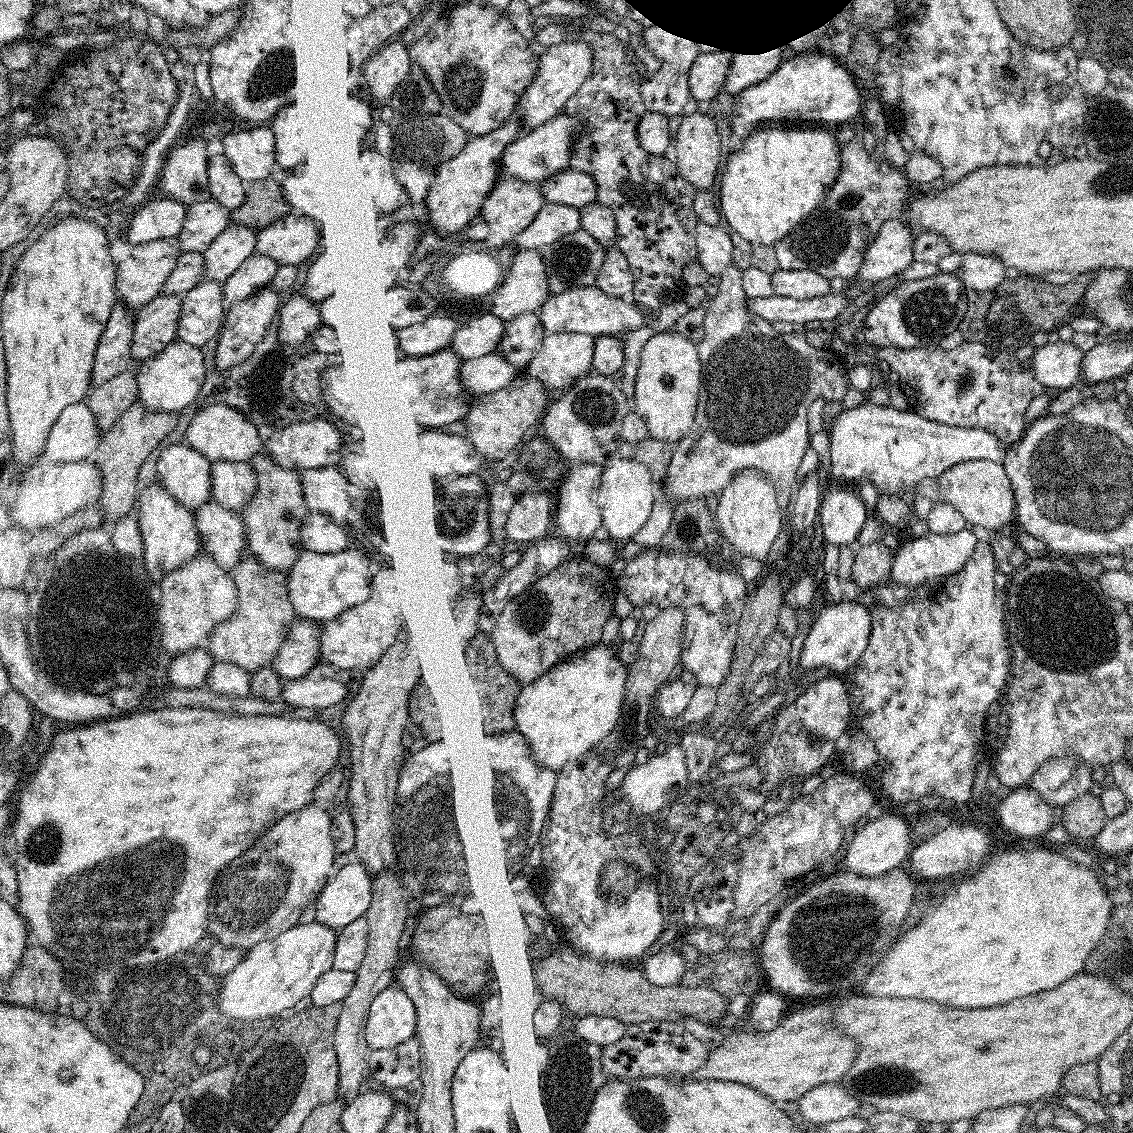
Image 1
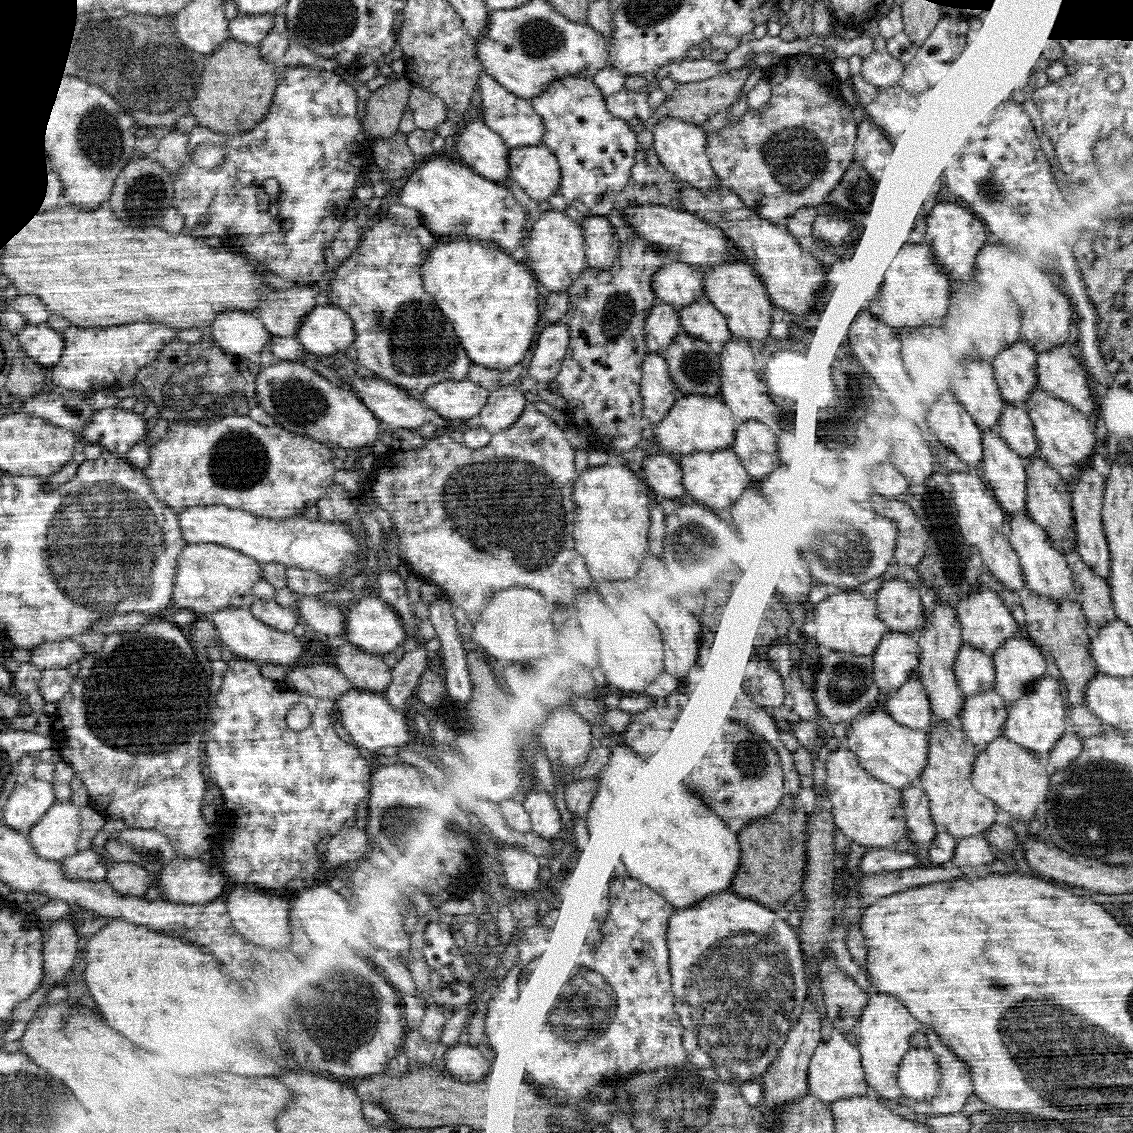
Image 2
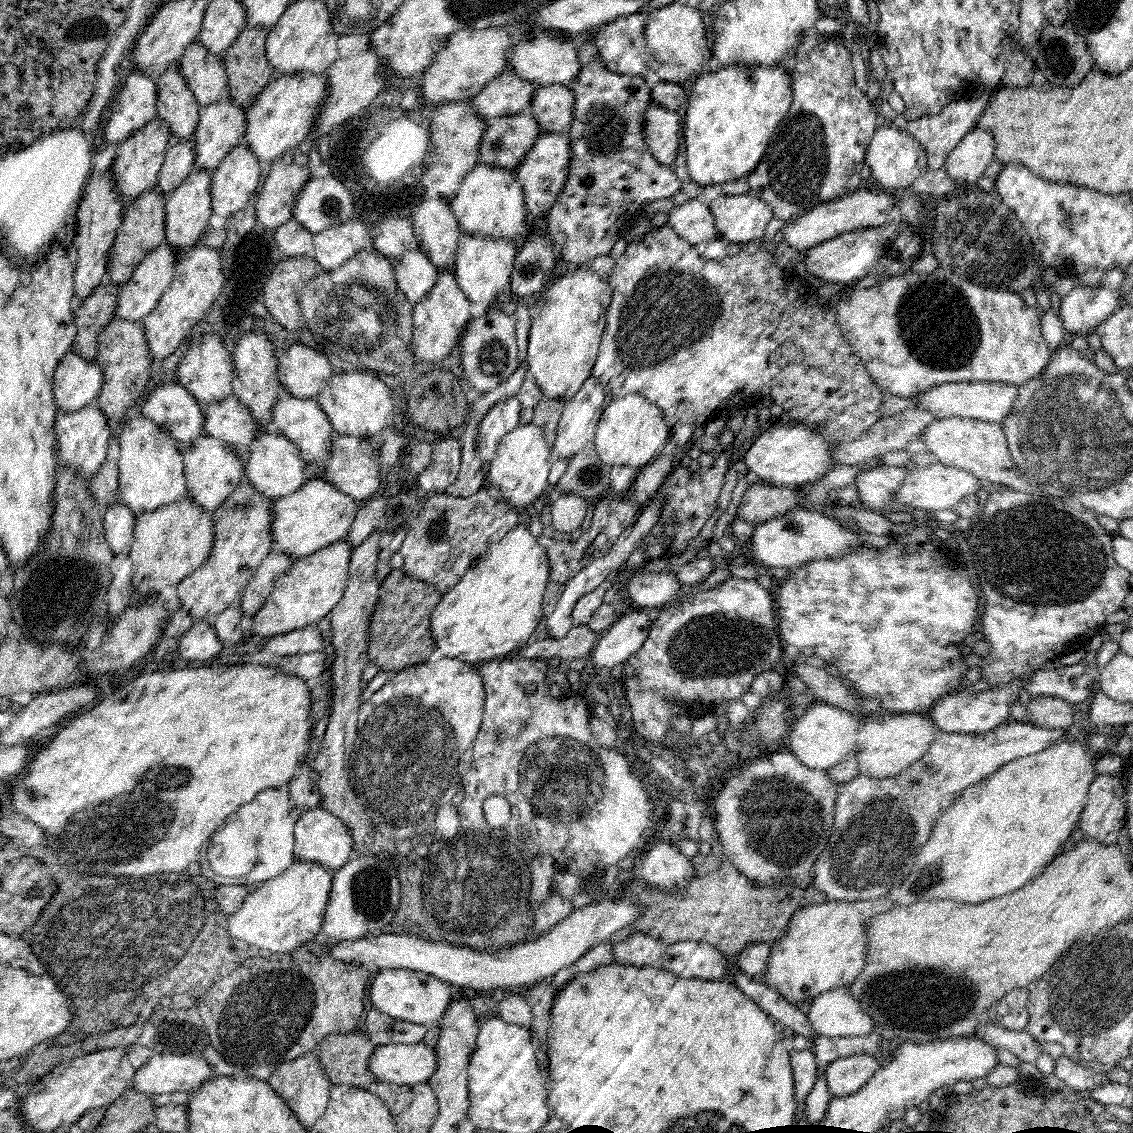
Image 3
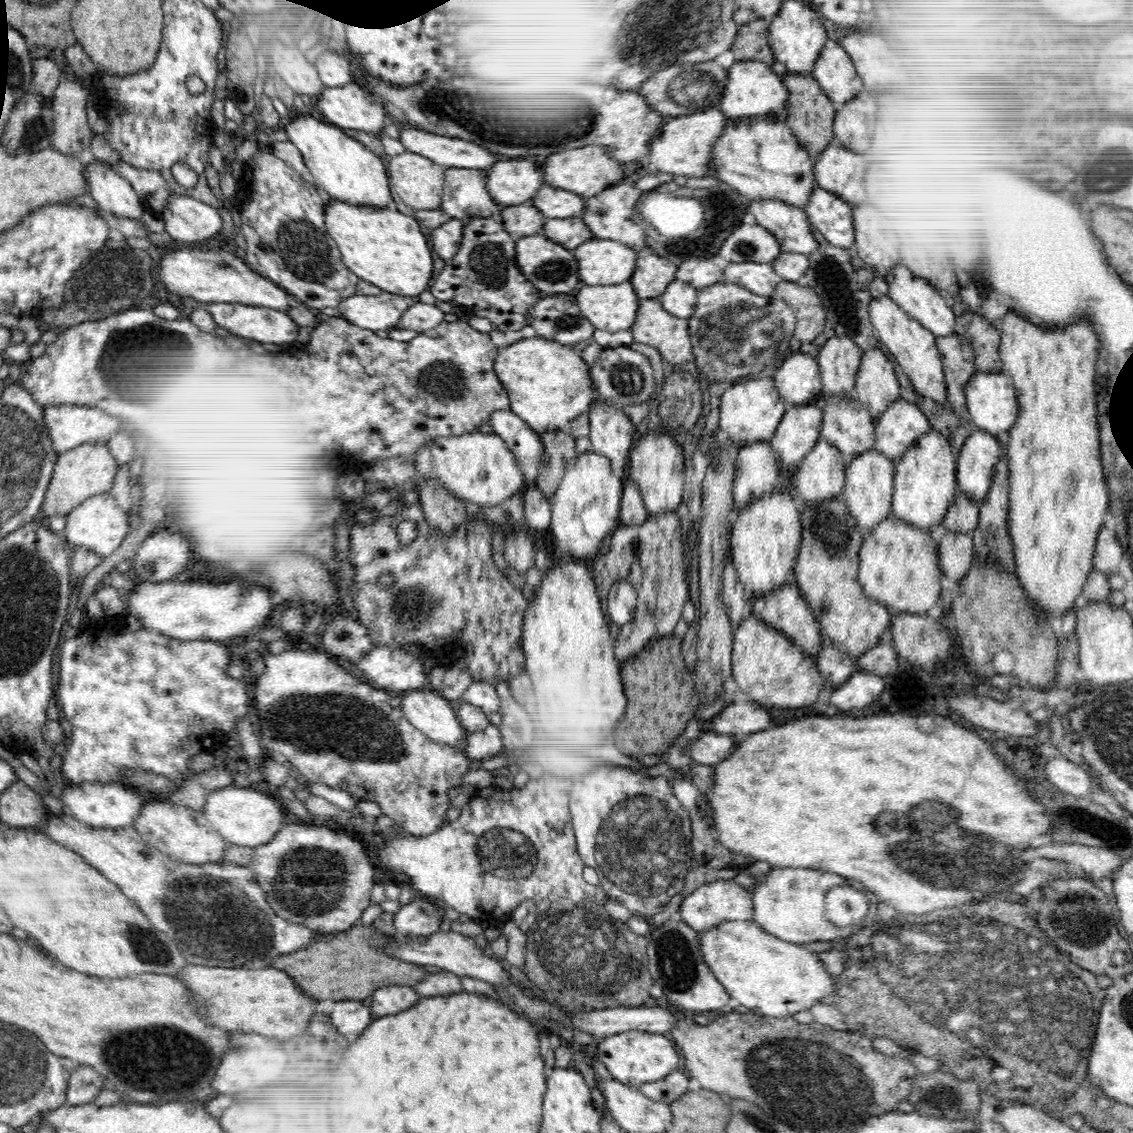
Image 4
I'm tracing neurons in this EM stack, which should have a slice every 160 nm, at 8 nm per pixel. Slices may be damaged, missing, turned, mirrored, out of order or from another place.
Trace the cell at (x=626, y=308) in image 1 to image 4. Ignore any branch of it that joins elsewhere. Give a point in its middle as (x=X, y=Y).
(x=605, y=264)

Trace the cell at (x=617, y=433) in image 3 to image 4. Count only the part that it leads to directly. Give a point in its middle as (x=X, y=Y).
(x=477, y=465)

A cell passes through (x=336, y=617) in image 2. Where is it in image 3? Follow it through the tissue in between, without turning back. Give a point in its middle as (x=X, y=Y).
(x=892, y=434)

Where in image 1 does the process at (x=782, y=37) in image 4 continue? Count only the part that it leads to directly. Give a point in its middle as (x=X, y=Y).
(x=297, y=133)

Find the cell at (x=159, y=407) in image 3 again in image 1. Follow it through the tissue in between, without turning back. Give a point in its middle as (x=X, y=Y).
(x=185, y=473)

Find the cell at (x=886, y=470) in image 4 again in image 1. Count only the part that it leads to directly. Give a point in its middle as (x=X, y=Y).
(x=222, y=531)

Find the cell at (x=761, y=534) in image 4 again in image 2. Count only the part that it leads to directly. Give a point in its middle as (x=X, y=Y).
(x=896, y=755)

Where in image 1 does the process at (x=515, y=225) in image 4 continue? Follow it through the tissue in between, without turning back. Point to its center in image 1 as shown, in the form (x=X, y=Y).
(x=598, y=220)

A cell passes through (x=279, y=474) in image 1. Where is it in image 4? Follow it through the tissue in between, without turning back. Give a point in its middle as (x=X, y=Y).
(x=838, y=361)

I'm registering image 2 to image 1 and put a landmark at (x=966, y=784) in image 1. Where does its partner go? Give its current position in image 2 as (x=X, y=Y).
(x=247, y=866)

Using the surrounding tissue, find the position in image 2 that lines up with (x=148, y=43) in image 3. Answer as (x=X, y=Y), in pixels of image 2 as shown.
(x=1047, y=291)

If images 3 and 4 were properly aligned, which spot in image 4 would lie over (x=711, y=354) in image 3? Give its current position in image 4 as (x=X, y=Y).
(x=387, y=415)

